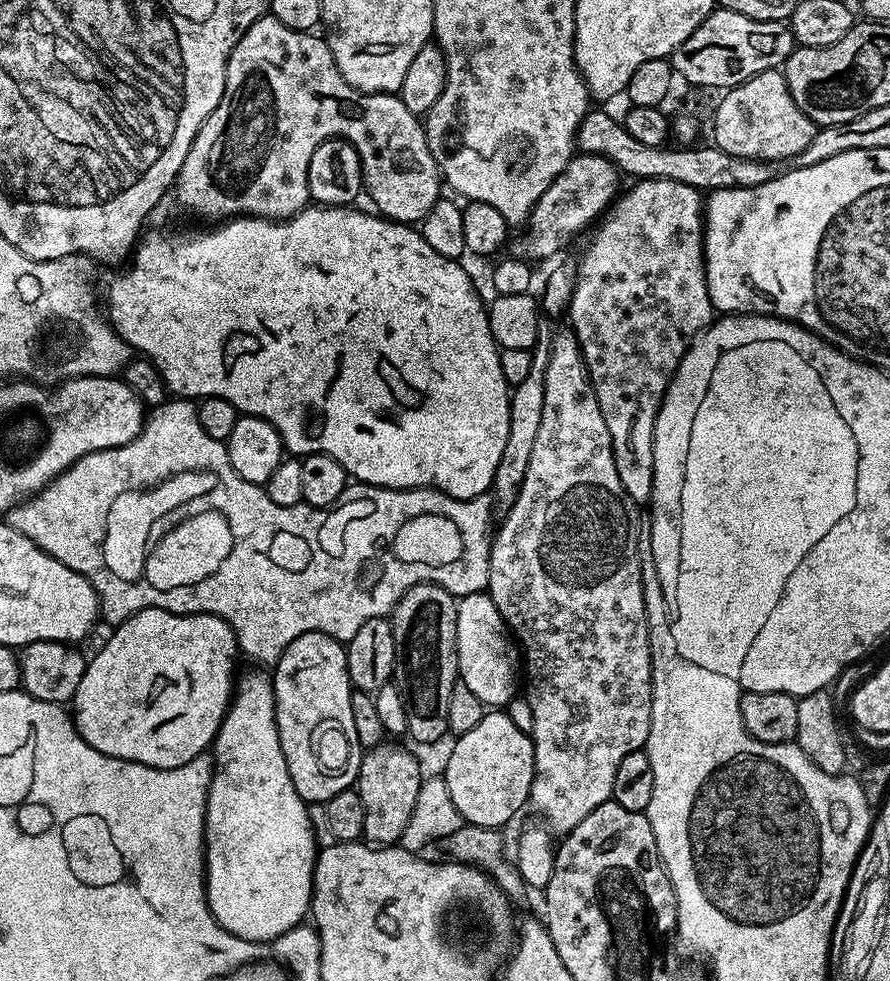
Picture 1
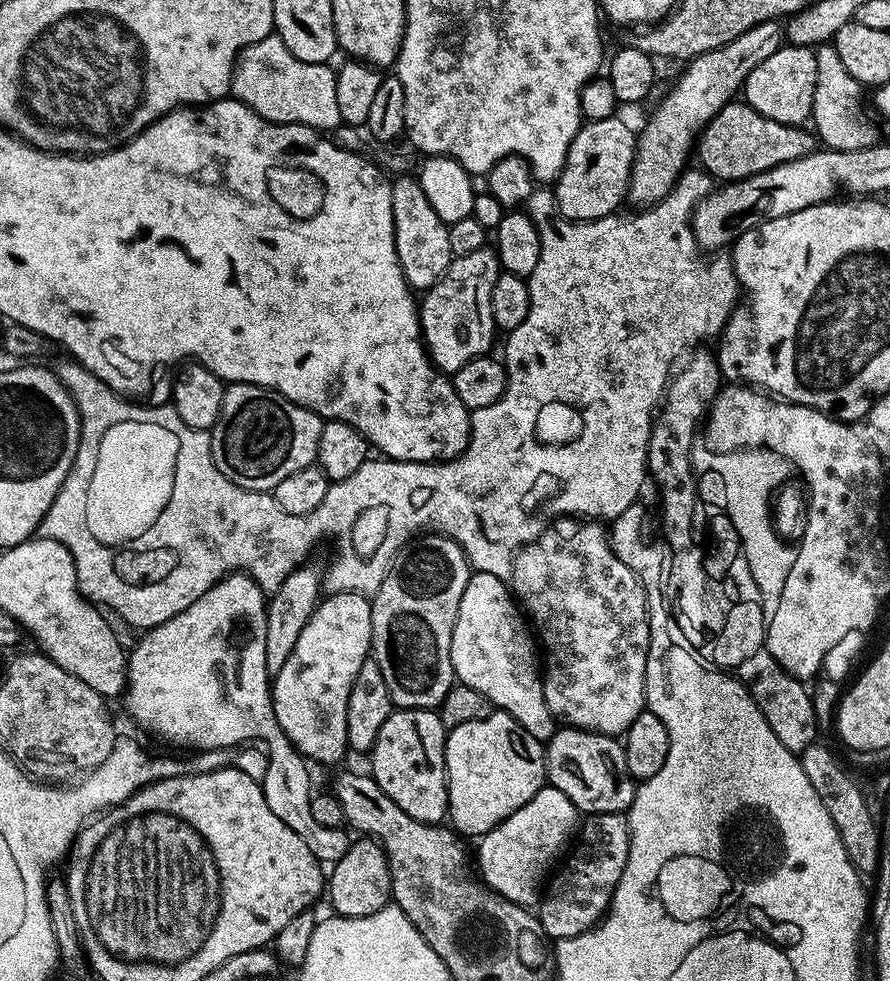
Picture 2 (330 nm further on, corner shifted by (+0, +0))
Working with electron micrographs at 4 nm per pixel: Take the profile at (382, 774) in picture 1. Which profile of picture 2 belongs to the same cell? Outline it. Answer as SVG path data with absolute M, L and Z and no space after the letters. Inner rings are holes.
M356 838L349 843L346 854L331 865L326 880L326 900L332 903L331 911L337 916L362 918L382 910L390 902L392 879L388 869L388 859L383 848L371 838Z

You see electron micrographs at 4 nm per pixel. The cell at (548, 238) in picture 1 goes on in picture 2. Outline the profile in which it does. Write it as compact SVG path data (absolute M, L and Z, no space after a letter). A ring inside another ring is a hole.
M485 246L474 250L474 254L453 258L442 278L423 293L424 300L422 296L418 304L420 335L425 352L441 372L456 372L466 362L493 351L492 339L498 336L498 329L490 310L490 294L494 294L494 282L501 271L499 255Z

